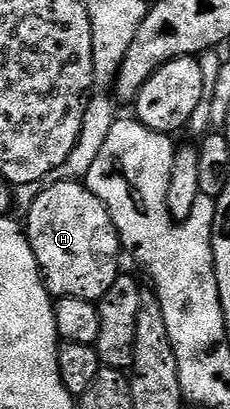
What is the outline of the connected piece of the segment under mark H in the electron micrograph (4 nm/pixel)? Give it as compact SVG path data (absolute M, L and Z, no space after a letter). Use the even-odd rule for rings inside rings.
M82 182L51 183L26 208L25 234L37 257L43 282L56 300L65 297L98 301L120 275L119 234L105 205Z

